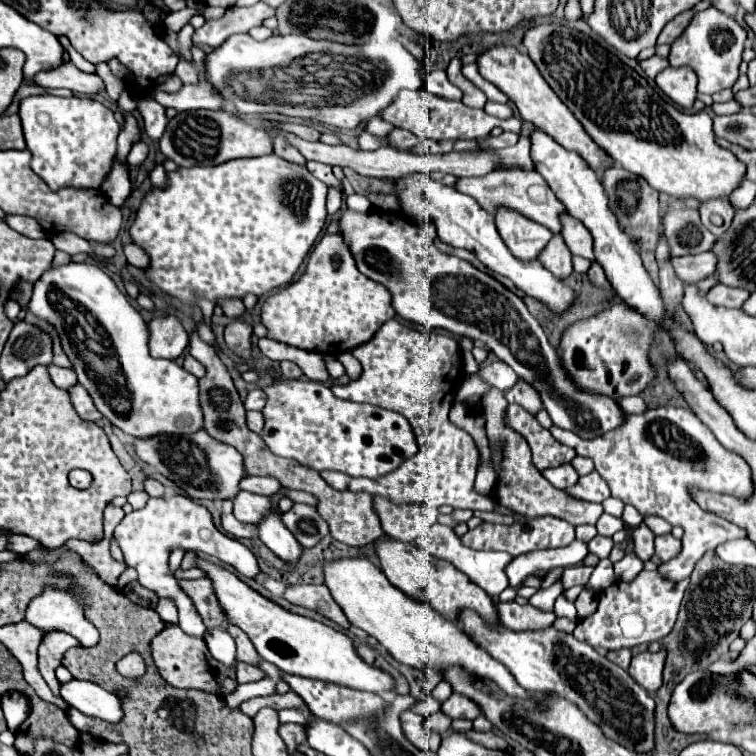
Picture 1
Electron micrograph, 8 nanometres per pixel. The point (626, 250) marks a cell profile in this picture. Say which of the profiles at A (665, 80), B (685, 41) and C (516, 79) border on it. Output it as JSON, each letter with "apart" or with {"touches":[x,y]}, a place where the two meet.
{"A":"apart","B":"apart","C":{"touches":[569,149]}}

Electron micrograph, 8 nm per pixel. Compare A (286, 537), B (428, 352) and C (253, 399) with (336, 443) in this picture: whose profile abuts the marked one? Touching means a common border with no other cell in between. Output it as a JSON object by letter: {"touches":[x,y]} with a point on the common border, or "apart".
{"A":"apart","B":{"touches":[379,407]},"C":{"touches":[265,400]}}

